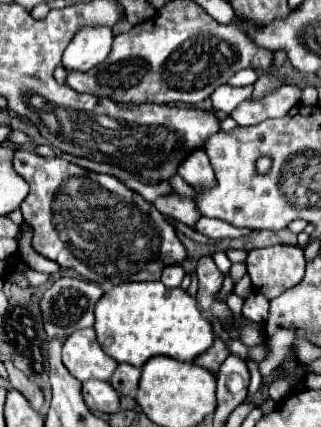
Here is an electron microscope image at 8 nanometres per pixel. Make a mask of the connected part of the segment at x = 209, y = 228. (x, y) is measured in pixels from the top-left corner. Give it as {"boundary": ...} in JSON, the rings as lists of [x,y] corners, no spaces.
{"boundary":[[[201,217],[201,221],[197,221],[197,225],[195,225],[195,231],[209,239],[227,239],[227,237],[233,239],[233,237],[243,237],[243,235],[251,233],[249,229],[239,229],[225,221],[209,219],[209,217]]]}

